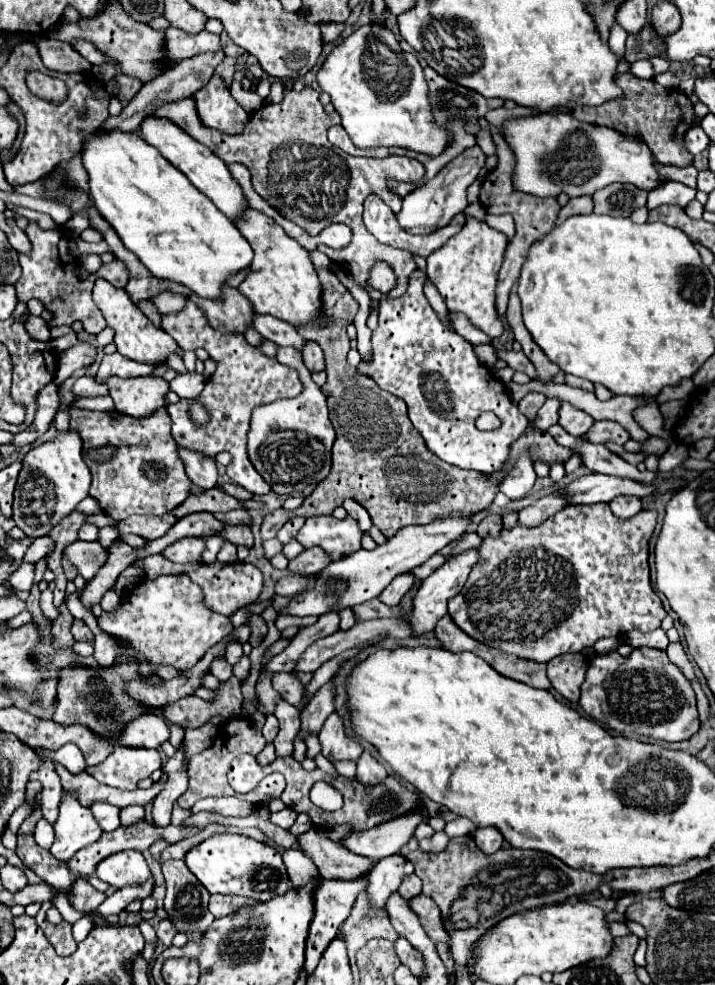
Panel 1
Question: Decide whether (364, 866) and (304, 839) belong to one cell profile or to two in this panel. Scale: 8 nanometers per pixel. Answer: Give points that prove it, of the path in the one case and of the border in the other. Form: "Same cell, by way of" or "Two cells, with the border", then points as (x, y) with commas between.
Same cell, by way of (325, 845)

